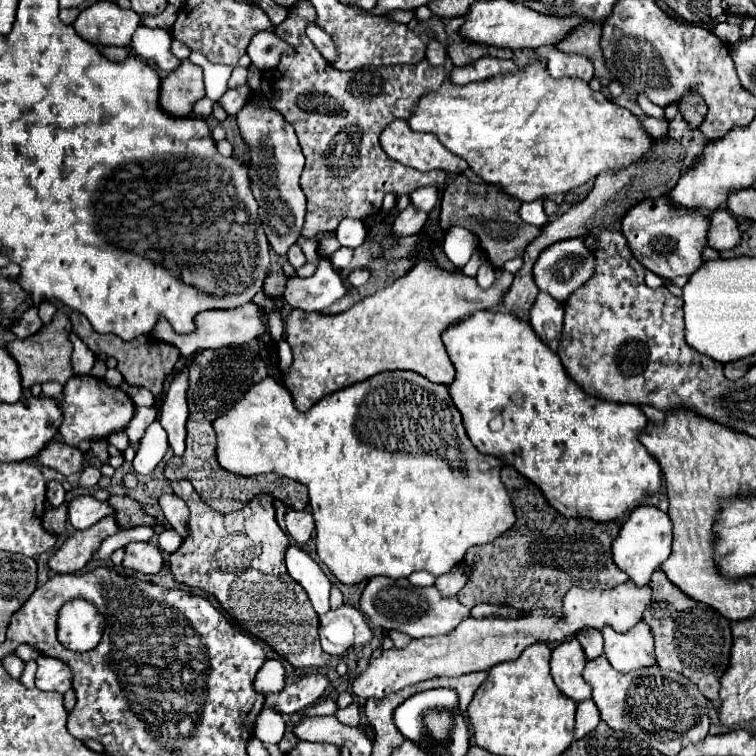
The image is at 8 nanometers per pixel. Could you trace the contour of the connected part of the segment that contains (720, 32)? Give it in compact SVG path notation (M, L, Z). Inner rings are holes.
M720 23L714 27L714 33L724 41L724 43L736 43L742 37L742 25L730 25L730 23Z

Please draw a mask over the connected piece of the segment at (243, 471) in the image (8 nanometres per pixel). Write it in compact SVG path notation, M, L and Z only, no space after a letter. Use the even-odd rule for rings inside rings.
M410 371L378 373L362 383L356 383L348 389L342 389L342 391L336 391L336 393L324 397L306 413L300 413L294 407L292 395L288 393L288 389L284 385L276 383L272 377L266 377L260 383L256 383L238 403L234 403L234 407L228 413L224 413L222 417L218 417L214 421L214 431L216 431L216 459L224 471L228 471L232 475L242 475L242 477L254 477L254 475L262 475L262 473L278 473L282 477L294 479L308 487L310 507L312 507L312 515L316 521L316 553L318 553L320 561L332 571L332 575L340 583L346 583L346 585L370 581L372 577L380 577L380 575L390 577L390 579L410 577L414 571L430 571L436 577L444 575L454 565L464 561L464 555L470 547L492 543L498 535L508 531L516 519L508 491L500 481L502 461L492 455L482 455L482 453L478 453L476 447L472 447L472 443L464 431L464 425L462 425L462 417L448 395L448 387L430 383L428 379L422 379L422 375L418 375L418 373L410 373Z

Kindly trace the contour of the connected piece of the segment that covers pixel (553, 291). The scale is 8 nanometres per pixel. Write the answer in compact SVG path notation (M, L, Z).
M566 239L550 245L546 251L542 251L534 265L534 281L538 289L548 291L560 303L566 301L568 295L576 291L576 287L586 283L586 279L590 279L592 273L594 273L594 255L590 255L590 249L584 245L582 239Z

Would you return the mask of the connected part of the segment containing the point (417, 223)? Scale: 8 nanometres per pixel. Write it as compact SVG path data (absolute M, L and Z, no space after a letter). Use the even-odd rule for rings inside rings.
M412 203L402 211L398 213L398 217L394 219L394 225L392 225L392 231L398 235L398 237L404 237L404 235L414 235L422 229L422 225L426 223L428 215L424 211L420 211L418 207L414 207Z

